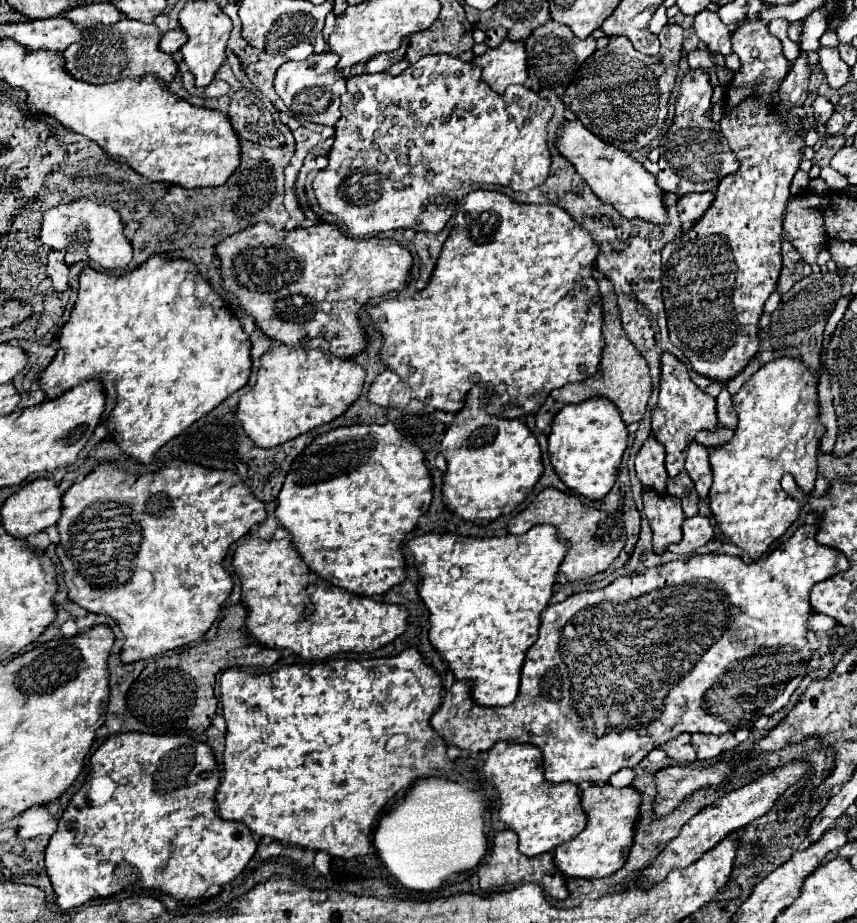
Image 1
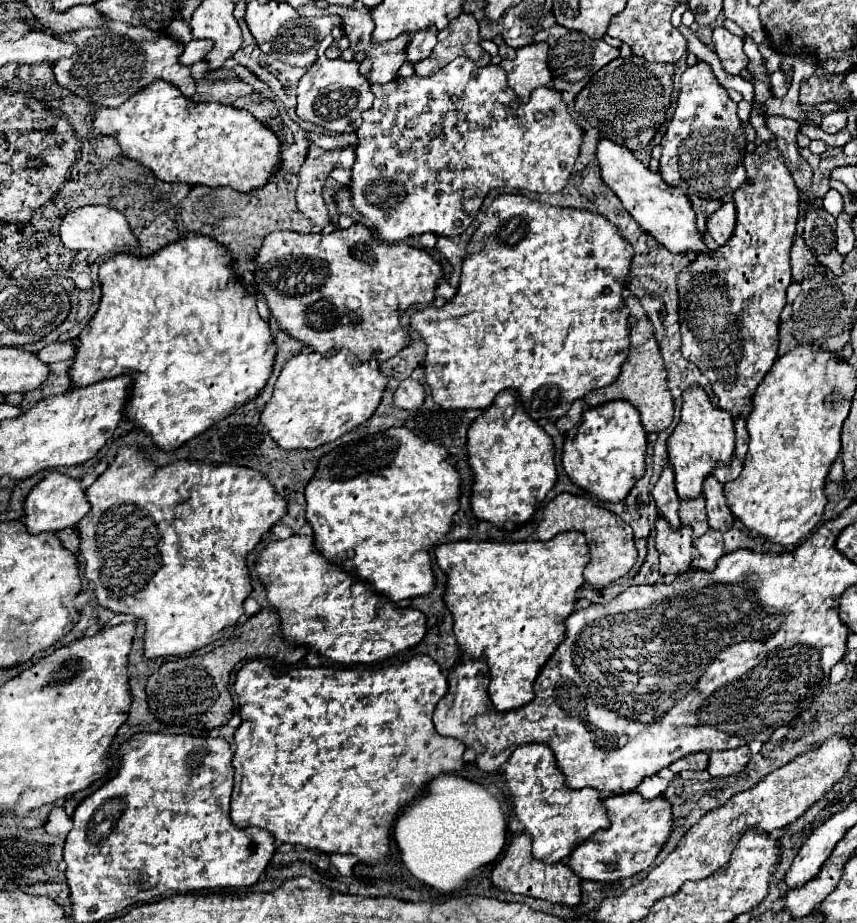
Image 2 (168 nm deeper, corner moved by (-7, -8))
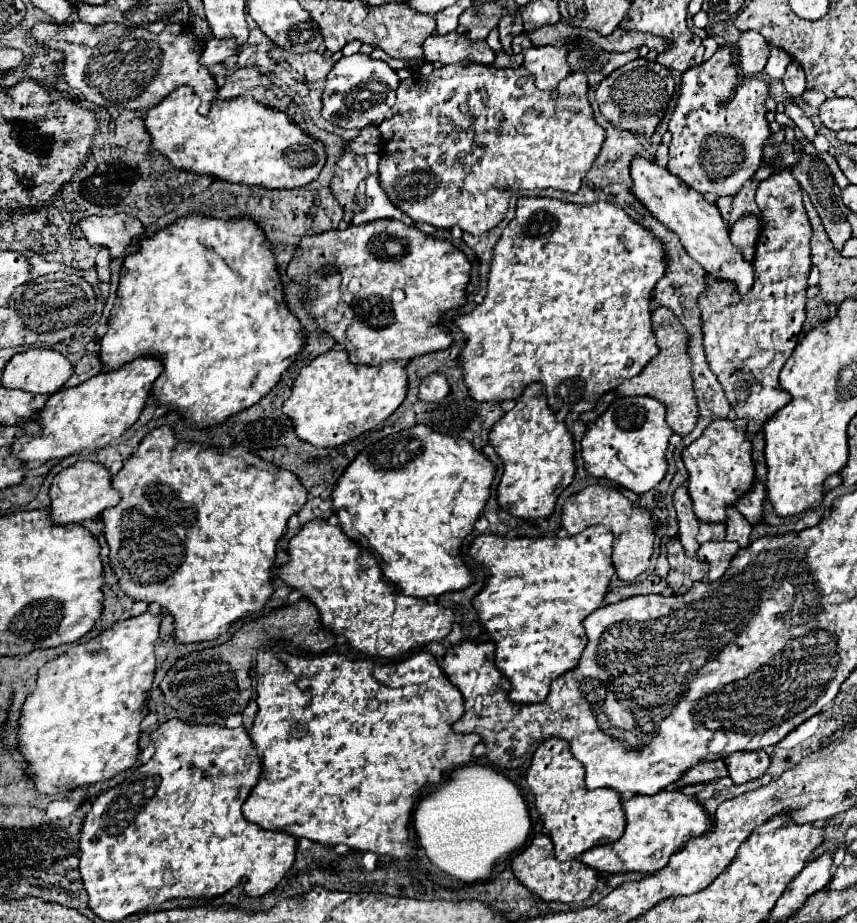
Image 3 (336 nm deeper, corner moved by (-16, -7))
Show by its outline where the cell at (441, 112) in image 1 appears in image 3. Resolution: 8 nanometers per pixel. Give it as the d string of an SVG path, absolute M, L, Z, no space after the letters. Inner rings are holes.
M452 63L436 67L430 75L412 73L396 89L392 117L378 125L382 137L380 187L414 223L428 223L436 229L458 225L472 235L496 227L504 219L512 195L522 189L552 187L576 193L604 141L604 129L594 121L586 91L584 73L570 73L560 81L558 97L536 89L530 73L522 67L496 69L478 63Z

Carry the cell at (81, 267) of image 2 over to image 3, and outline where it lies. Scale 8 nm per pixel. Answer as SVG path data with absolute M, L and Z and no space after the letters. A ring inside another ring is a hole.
M104 247L96 255L96 273L98 273L98 281L102 283L110 281L110 255Z

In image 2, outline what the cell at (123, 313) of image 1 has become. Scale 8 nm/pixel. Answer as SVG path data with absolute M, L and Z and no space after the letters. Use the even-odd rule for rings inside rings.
M191 234L191 238L183 238L183 242L171 242L171 246L165 246L163 250L159 250L159 254L153 254L151 258L143 258L143 256L135 256L135 254L117 254L101 264L99 278L103 284L101 286L103 298L101 298L97 314L91 318L91 322L87 324L83 334L79 334L81 342L77 346L77 356L75 356L73 368L71 368L71 382L73 382L73 386L89 386L99 380L115 378L121 374L131 376L133 390L131 390L131 400L127 402L125 414L129 416L131 422L135 422L135 426L143 428L161 450L171 452L171 450L179 448L187 440L199 436L211 424L215 424L215 422L223 420L227 414L235 412L239 406L251 402L265 388L265 384L273 372L273 362L277 356L277 350L273 344L275 338L269 328L269 322L263 320L257 312L257 298L253 294L249 294L245 290L245 286L237 280L235 268L231 266L231 254L227 254L227 250L223 250L223 246L219 246L219 242L211 242L211 238L199 238L197 234Z

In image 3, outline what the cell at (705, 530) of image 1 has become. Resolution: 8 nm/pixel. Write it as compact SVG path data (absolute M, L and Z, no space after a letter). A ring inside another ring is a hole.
M706 541L700 545L696 557L698 557L698 561L706 561L710 565L708 579L716 581L724 575L730 559L736 555L738 549L740 547L736 543L730 543L730 541Z

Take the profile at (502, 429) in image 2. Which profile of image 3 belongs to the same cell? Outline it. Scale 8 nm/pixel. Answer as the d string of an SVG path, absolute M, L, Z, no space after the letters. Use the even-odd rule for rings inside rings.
M532 383L524 389L514 409L494 423L490 445L504 463L504 475L498 485L500 509L522 519L552 515L558 495L574 479L574 443L566 425L558 423L548 409L544 385Z

